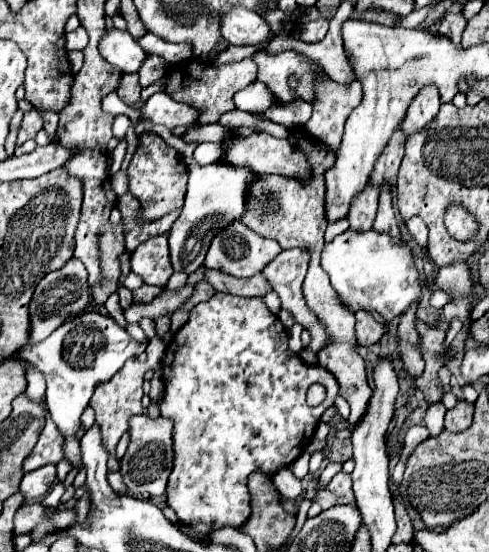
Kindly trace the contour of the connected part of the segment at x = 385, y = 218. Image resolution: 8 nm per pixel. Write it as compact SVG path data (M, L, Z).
M387 181L381 185L379 211L377 211L377 217L375 217L373 227L375 227L377 231L385 231L385 233L389 233L391 237L399 239L399 227L397 227L395 211L393 211L393 205L391 205L391 187L389 187Z

